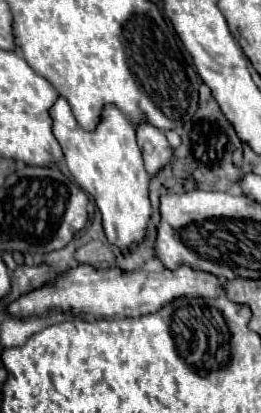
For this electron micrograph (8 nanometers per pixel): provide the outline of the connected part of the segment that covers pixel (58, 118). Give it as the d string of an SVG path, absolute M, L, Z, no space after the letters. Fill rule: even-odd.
M65 96L57 98L49 114L53 120L53 136L63 148L63 158L69 172L73 174L75 182L95 198L95 204L101 210L107 240L119 246L123 252L129 250L133 242L141 242L145 238L151 216L147 190L149 174L143 166L141 150L135 140L135 126L117 106L105 104L97 128L87 132L77 124Z

